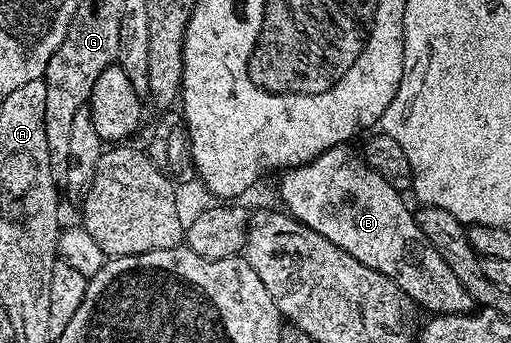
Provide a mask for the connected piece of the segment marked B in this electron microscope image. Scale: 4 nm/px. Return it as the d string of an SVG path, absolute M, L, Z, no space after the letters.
M334 145L309 163L286 170L280 177L283 178L279 181L279 197L290 216L341 247L341 251L349 251L357 263L389 275L420 310L428 309L428 314L438 315L470 313L476 308L449 263L421 235L412 206L403 202L404 194L381 179L356 150L354 153L347 145Z

